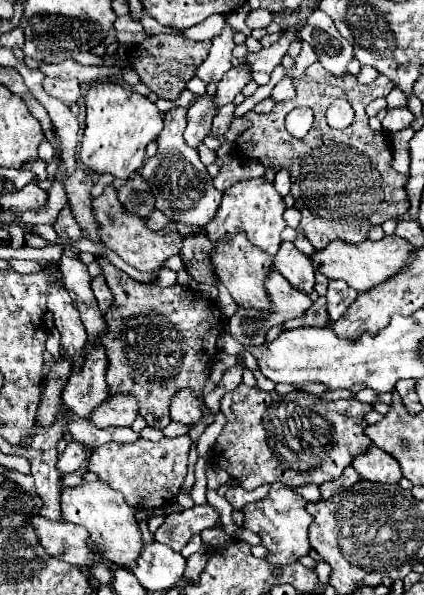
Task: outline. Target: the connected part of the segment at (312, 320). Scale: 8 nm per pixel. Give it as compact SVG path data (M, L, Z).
M319 297L315 303L313 303L313 307L303 315L303 317L299 317L299 319L293 319L293 321L289 321L289 323L285 323L285 329L289 329L289 327L327 327L327 325L331 325L329 323L329 315L327 315L327 309L325 309L325 297Z

